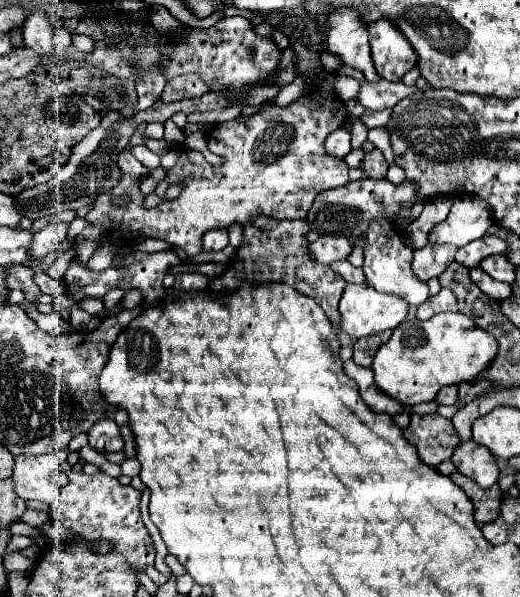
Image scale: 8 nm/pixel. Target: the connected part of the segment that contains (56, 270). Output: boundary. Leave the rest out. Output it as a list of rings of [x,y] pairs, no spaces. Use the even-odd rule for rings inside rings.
[[[75,250],[59,252],[57,260],[51,264],[51,268],[49,268],[49,272],[47,272],[51,278],[55,278],[55,280],[63,280],[65,270],[67,270],[67,256],[75,256]]]

